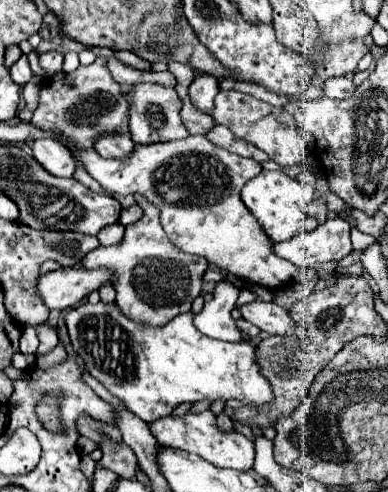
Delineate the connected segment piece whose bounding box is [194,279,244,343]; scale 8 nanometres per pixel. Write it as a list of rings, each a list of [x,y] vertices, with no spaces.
[[[222,279],[220,283],[216,283],[212,293],[214,293],[214,299],[206,301],[204,309],[198,315],[194,315],[194,325],[212,339],[232,341],[232,343],[244,341],[242,331],[236,327],[230,315],[230,311],[236,307],[240,289],[234,283]]]

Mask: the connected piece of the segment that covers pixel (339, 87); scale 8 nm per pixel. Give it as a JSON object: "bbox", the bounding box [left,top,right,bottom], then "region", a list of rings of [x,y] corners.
{"bbox":[324,77,354,99],"region":[[[332,77],[324,83],[324,95],[330,99],[350,99],[354,95],[354,83],[346,77]]]}

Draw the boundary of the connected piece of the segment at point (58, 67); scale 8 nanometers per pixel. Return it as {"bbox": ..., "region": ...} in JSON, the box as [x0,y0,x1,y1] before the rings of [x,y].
{"bbox":[40,51,64,75],"region":[[[48,51],[48,53],[42,53],[42,55],[40,55],[40,65],[42,65],[50,75],[62,71],[62,61],[64,61],[64,55],[58,53],[58,51]]]}

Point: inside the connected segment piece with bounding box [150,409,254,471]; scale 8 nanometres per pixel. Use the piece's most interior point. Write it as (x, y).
(198, 433)

